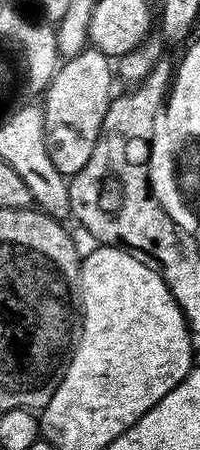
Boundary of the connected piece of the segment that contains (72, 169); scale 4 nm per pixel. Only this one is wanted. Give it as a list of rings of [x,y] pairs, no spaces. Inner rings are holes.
[[[86,47],[60,64],[42,94],[44,97],[43,101],[41,100],[41,108],[47,150],[57,171],[74,175],[81,171],[81,167],[85,167],[85,163],[89,163],[89,155],[93,155],[93,147],[97,147],[105,111],[109,111],[111,106],[111,73],[113,77],[112,58],[99,49]]]

